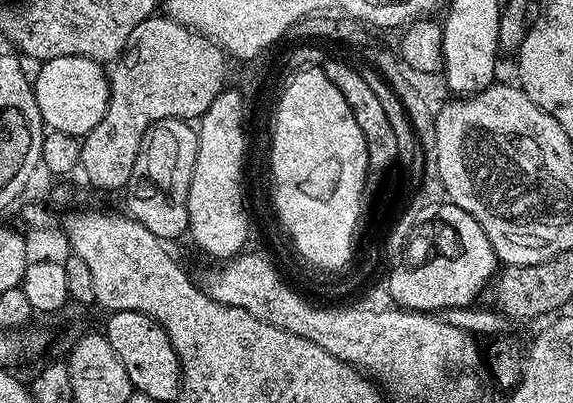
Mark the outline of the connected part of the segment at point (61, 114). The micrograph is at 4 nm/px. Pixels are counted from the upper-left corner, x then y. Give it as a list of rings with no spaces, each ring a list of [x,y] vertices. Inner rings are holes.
[[[60,57],[40,62],[41,69],[32,78],[33,94],[41,112],[41,119],[49,129],[63,131],[67,135],[84,139],[103,119],[109,106],[110,78],[103,70],[102,62],[86,57]]]

